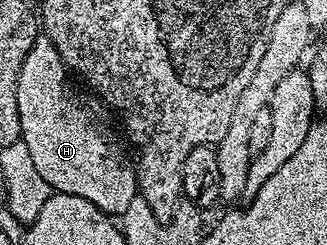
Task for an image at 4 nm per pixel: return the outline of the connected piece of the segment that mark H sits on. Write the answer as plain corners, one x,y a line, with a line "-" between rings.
47,37
37,38
22,61
16,86
20,134
38,173
57,192
90,201
109,217
123,217
126,205
138,198
136,168
124,163
124,151
112,135
100,128
88,107
75,103
64,84
66,68
58,49

